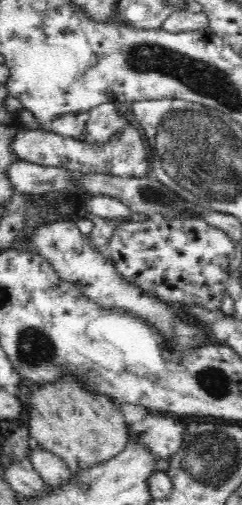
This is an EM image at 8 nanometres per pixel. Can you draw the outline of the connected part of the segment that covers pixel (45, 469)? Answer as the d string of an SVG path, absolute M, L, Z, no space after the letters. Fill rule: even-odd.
M41 446L30 449L28 460L47 485L61 485L69 482L72 471L63 460L43 450Z

